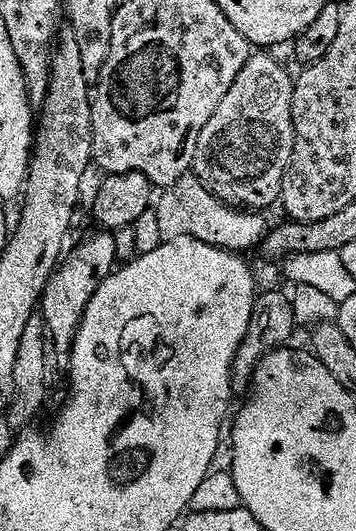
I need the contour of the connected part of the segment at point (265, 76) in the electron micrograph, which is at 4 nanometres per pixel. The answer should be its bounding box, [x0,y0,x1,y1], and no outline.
[193,52,295,211]

